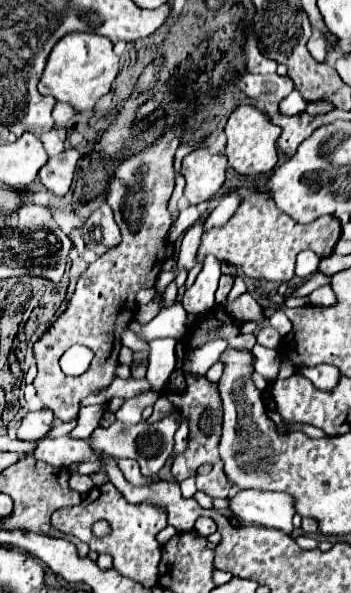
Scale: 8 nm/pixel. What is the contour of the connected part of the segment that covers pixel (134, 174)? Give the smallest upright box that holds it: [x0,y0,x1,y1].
[33,129,181,421]

